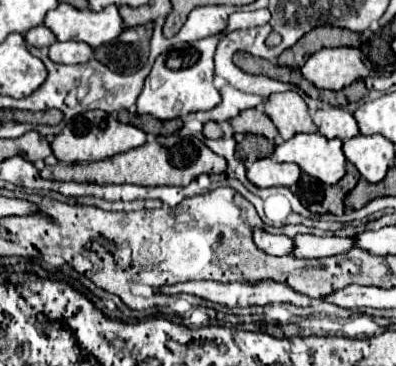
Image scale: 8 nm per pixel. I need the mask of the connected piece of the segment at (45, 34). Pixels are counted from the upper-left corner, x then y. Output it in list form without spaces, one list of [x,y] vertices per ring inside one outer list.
[[[35,26],[35,28],[31,28],[27,34],[25,34],[25,40],[27,40],[27,44],[29,46],[51,46],[55,40],[57,40],[57,36],[53,36],[53,32],[47,28],[47,26]]]

